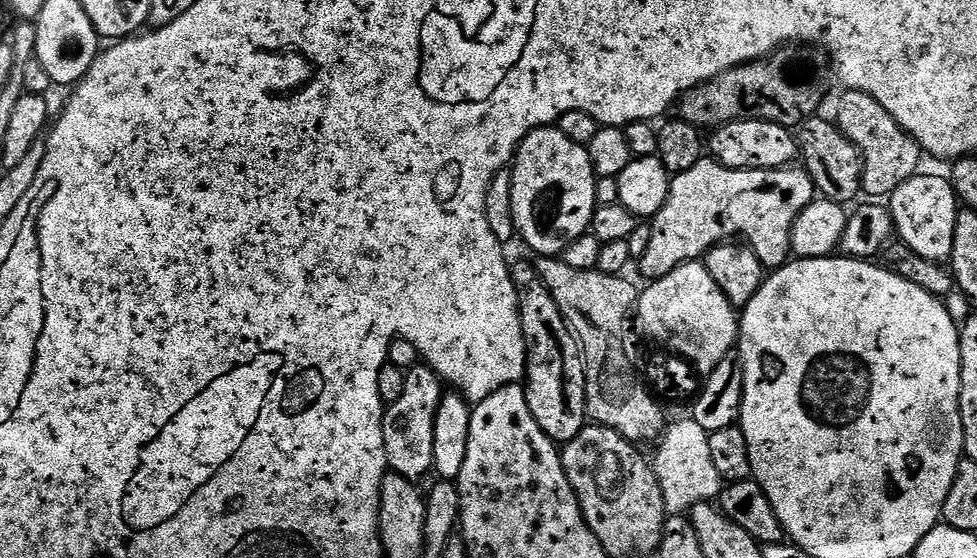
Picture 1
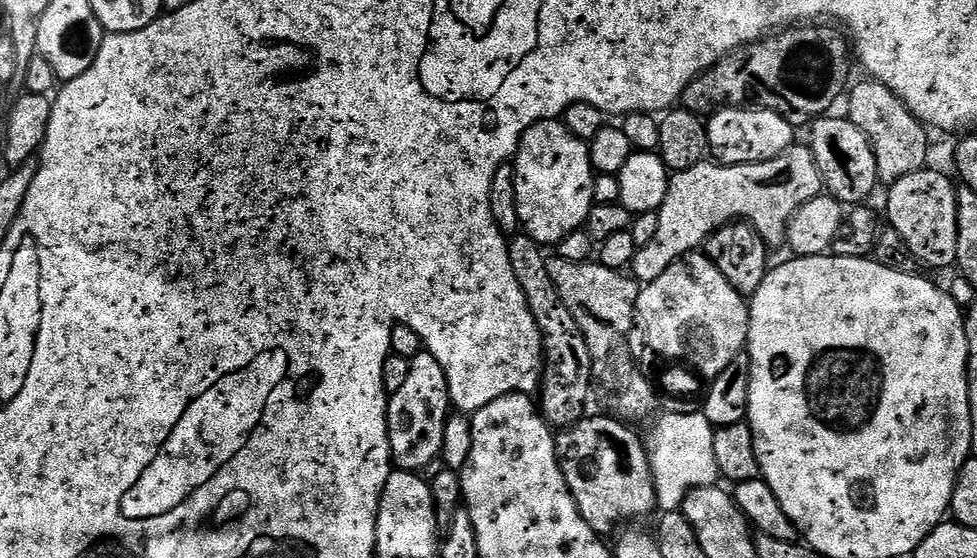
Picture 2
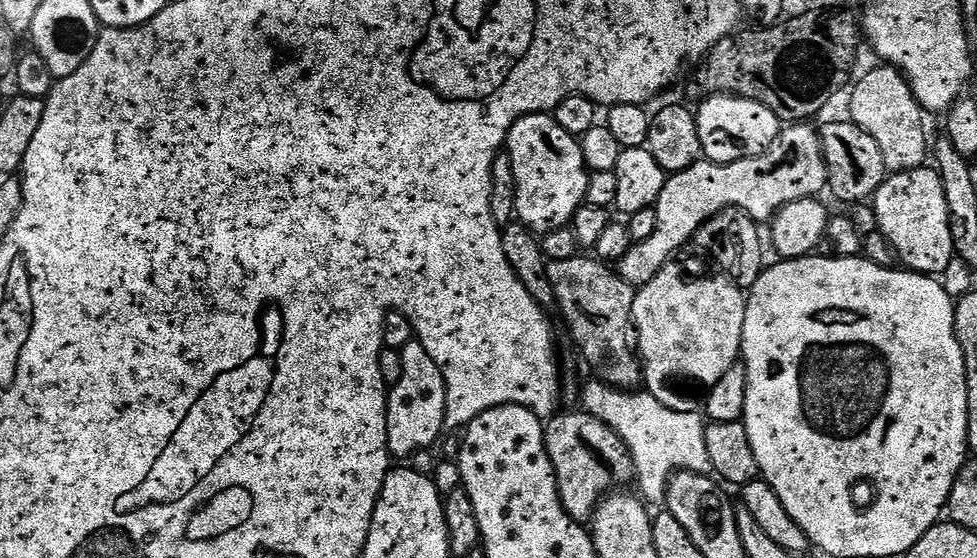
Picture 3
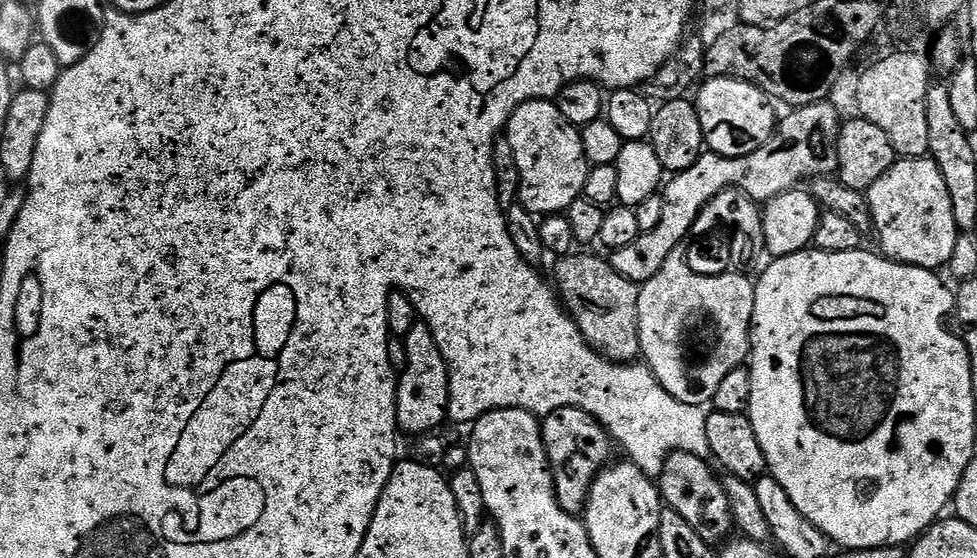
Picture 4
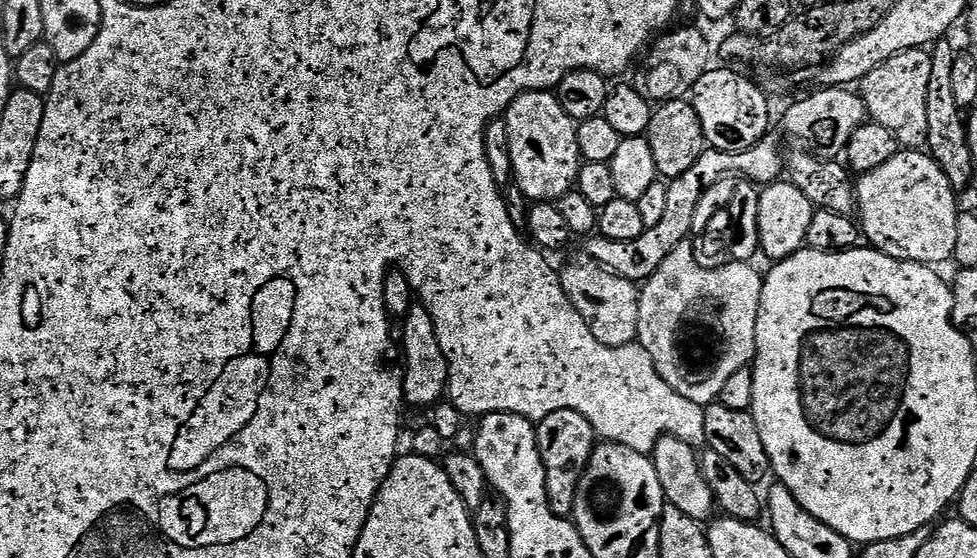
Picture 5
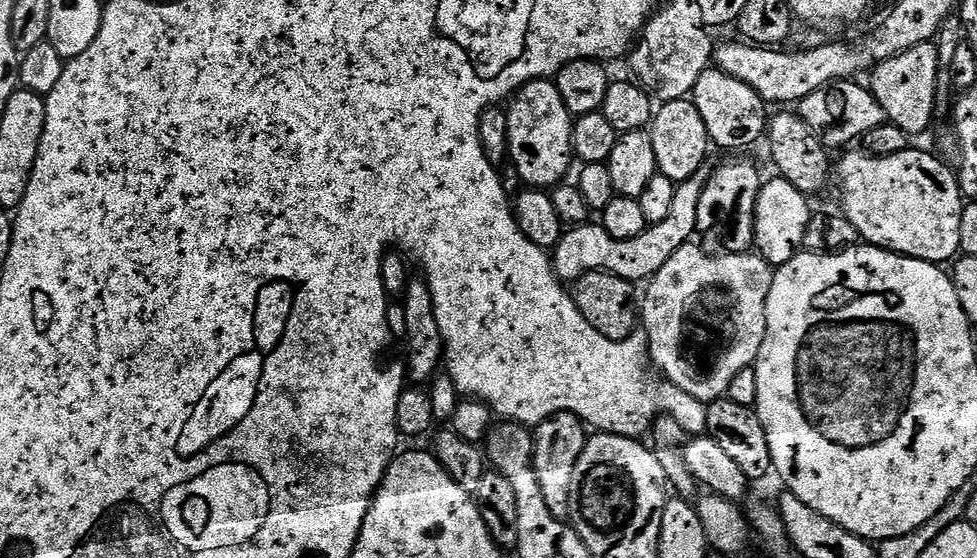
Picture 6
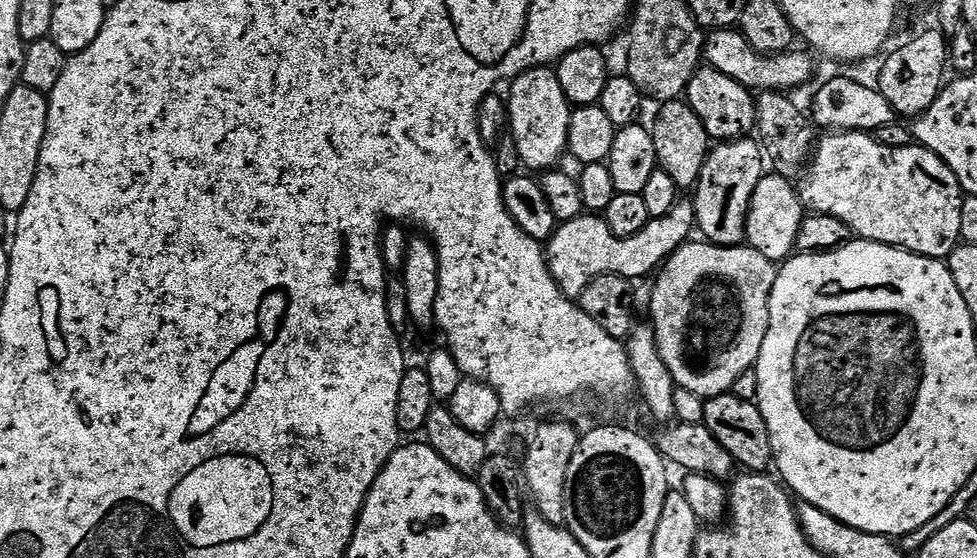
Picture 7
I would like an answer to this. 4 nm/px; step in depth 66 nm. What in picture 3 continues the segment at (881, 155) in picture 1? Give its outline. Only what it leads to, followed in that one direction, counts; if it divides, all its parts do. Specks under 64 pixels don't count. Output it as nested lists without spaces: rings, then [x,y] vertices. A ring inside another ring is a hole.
[[[880,67],[884,68],[870,69],[860,81],[857,79],[851,85],[852,101],[848,104],[852,111],[851,123],[859,125],[878,141],[889,173],[923,168],[927,161],[924,159],[930,156],[930,140],[928,144],[928,132],[924,129],[925,109],[921,108],[911,83],[899,68]]]

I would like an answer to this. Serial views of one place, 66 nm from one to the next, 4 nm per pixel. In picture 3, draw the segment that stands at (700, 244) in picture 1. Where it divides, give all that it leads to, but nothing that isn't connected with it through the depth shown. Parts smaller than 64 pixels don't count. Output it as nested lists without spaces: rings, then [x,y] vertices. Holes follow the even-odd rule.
[[[796,122],[791,126],[785,127],[783,131],[780,133],[780,137],[776,139],[774,143],[772,143],[772,147],[768,148],[762,154],[754,157],[754,158],[746,158],[739,159],[738,162],[732,163],[714,163],[712,160],[707,158],[701,158],[698,162],[694,164],[694,166],[688,167],[684,171],[675,172],[672,175],[669,175],[665,179],[664,186],[662,188],[662,193],[659,195],[658,202],[654,205],[654,223],[651,231],[645,240],[637,239],[630,250],[626,250],[626,254],[621,258],[618,262],[618,271],[623,280],[626,283],[631,284],[633,286],[642,286],[646,282],[650,282],[650,278],[654,278],[654,274],[658,274],[658,270],[662,270],[664,265],[669,263],[673,259],[674,255],[678,249],[680,249],[686,242],[690,242],[693,239],[697,229],[703,225],[706,221],[713,218],[714,215],[717,215],[722,210],[726,208],[740,208],[744,209],[748,214],[750,214],[753,219],[755,219],[760,224],[766,224],[771,221],[771,219],[776,215],[780,209],[784,208],[786,205],[790,203],[790,201],[798,201],[805,199],[813,199],[819,197],[821,195],[820,191],[823,188],[827,189],[829,187],[828,182],[828,164],[824,161],[824,147],[822,146],[822,142],[820,141],[820,133],[813,125],[808,122]]]

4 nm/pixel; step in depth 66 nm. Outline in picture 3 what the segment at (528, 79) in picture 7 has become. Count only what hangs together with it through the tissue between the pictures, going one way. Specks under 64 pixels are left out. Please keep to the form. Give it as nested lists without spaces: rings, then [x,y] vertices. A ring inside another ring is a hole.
[[[535,112],[514,122],[508,144],[513,148],[516,195],[521,198],[522,218],[527,227],[537,234],[545,234],[571,225],[576,211],[588,198],[590,169],[584,161],[580,140],[563,129],[555,115]]]

